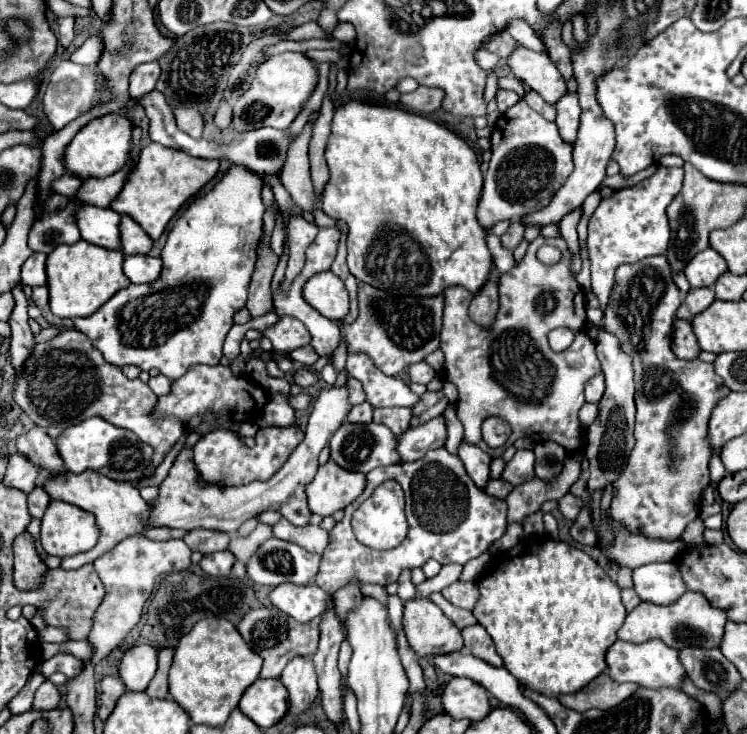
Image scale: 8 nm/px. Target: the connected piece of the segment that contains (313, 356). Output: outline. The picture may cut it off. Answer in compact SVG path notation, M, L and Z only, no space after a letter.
M301 346L301 348L293 350L289 354L289 358L295 360L295 362L299 362L299 364L303 364L303 366L307 366L307 368L311 368L319 360L319 354L313 352L313 348L309 348L309 346Z

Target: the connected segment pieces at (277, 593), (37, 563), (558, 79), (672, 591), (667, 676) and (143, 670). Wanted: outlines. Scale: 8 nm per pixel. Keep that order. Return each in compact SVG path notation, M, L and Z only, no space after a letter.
M281 584L269 594L269 598L275 608L295 618L297 622L309 622L323 612L325 604L331 600L331 594L321 592L321 588L315 584Z
M29 532L19 534L13 542L13 552L15 552L15 586L21 590L27 588L37 588L43 582L47 566L41 562L37 550L35 550L35 540Z
M517 46L507 58L507 64L517 78L521 78L531 90L539 92L549 104L555 104L559 96L567 92L565 80L547 52L535 52L525 46Z
M653 562L633 570L633 586L641 600L655 604L671 604L685 592L681 574L673 562Z
M615 640L607 652L605 652L605 662L609 668L609 676L613 682L633 682L637 686L643 688L679 688L681 678L685 674L685 670L681 668L681 662L677 660L677 650L669 648L665 642L661 640L647 640L643 644L635 644L635 642L625 642L625 640Z
M149 644L135 646L125 652L119 664L119 676L129 690L143 692L157 670L157 650Z

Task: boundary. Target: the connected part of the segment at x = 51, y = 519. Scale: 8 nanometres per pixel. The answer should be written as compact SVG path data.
M53 500L41 518L41 546L47 554L65 558L87 552L97 544L95 516L61 500Z

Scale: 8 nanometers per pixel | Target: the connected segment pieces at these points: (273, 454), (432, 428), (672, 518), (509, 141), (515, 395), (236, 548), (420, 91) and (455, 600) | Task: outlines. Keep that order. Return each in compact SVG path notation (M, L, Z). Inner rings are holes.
M297 424L287 426L287 428L279 428L279 426L259 428L255 436L255 446L249 448L237 438L237 434L221 428L199 439L193 447L193 458L197 469L207 482L225 484L225 486L241 486L253 480L269 480L269 476L273 476L277 468L285 464L293 448L301 442L301 436L303 432Z
M437 416L427 424L407 430L405 434L397 436L397 454L401 458L401 464L421 460L425 452L445 446L445 440L447 440L447 428L443 416Z
M653 256L637 264L623 264L617 268L613 296L609 308L605 310L603 326L609 328L619 340L625 352L633 356L635 368L635 404L637 404L637 424L635 424L635 448L629 456L625 472L613 482L617 496L611 502L611 514L617 522L633 528L633 532L645 532L645 536L677 540L685 526L695 520L701 512L701 494L709 486L709 442L705 440L705 428L715 404L725 398L731 390L717 376L713 364L705 364L699 358L679 360L671 350L671 334L675 312L683 298L673 282L669 262L665 256Z
M519 100L499 116L491 134L491 160L479 196L477 218L489 232L501 220L517 220L549 204L555 190L573 172L573 144L559 136L555 122L547 122L541 114Z
M535 238L529 244L529 250L525 258L515 264L515 268L509 274L503 274L499 280L499 310L497 318L491 326L483 328L479 324L473 324L473 320L467 314L467 308L473 300L473 294L467 288L451 286L443 292L445 296L445 308L443 308L443 328L441 328L441 350L445 354L445 378L453 382L459 390L457 400L457 416L465 426L465 440L469 444L477 444L481 450L489 452L491 458L499 458L507 446L511 446L517 438L533 436L539 442L553 440L561 444L569 454L577 452L583 444L583 426L579 422L579 408L585 404L583 398L583 386L593 372L601 372L599 358L595 354L595 342L585 332L585 294L577 286L577 280L571 272L571 254L567 250L567 244L563 238ZM551 244L561 248L563 260L557 266L545 266L537 260L535 252L539 246ZM567 326L575 334L575 344L569 346L565 352L557 354L547 344L547 334L553 328ZM499 416L511 426L511 436L505 446L501 448L489 448L481 438L481 424L485 418Z
M259 524L247 538L239 538L239 536L231 538L231 542L229 542L227 548L233 552L233 556L235 556L237 560L247 560L247 558L251 558L251 556L255 554L255 550L257 550L267 538L271 538L271 526Z
M419 86L415 92L401 94L401 104L419 114L431 114L437 108L441 108L445 92L441 88L429 88L429 86Z
M453 582L451 586L443 588L441 594L459 608L473 610L473 604L477 602L477 584L475 582Z

